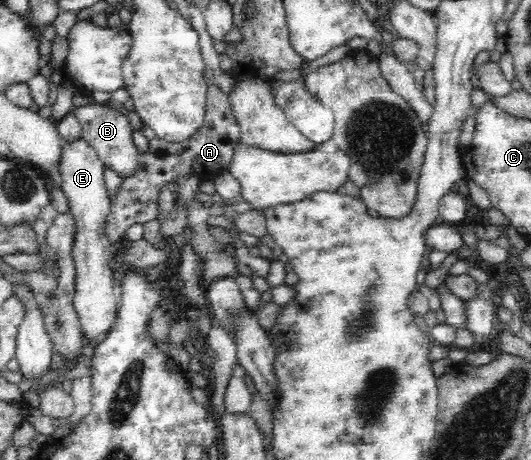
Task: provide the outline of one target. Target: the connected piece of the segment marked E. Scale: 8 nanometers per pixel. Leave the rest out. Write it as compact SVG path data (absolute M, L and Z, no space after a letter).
M83 138L64 141L59 159L62 190L68 198L70 211L75 217L75 240L73 240L73 261L75 262L75 307L83 335L97 346L115 324L118 314L119 293L114 285L111 256L113 244L107 238L104 224L110 213L110 194L105 188L103 172L106 166L96 150Z

